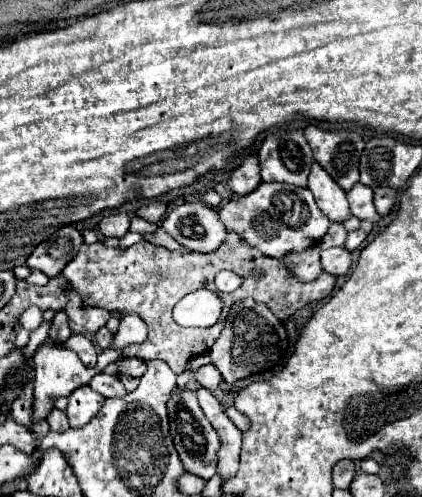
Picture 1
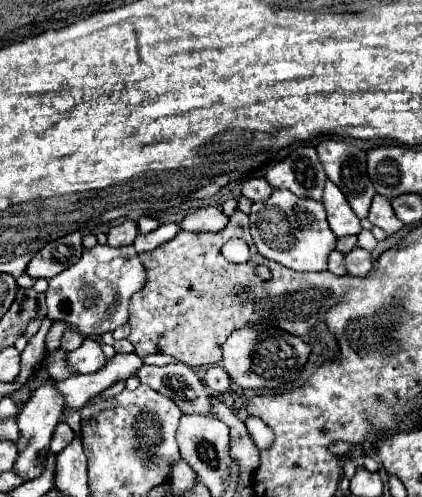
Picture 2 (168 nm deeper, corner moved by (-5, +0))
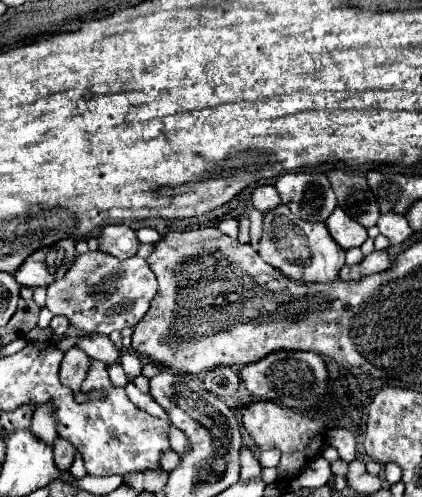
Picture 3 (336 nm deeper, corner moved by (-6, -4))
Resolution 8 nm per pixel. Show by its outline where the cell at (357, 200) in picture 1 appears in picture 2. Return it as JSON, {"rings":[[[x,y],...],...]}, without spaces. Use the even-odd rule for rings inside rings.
{"rings":[[[374,195],[368,219],[370,219],[372,225],[384,229],[388,235],[392,235],[392,233],[396,233],[398,229],[404,227],[404,223],[398,221],[398,217],[394,215],[390,201],[386,197],[382,197],[382,195]]]}

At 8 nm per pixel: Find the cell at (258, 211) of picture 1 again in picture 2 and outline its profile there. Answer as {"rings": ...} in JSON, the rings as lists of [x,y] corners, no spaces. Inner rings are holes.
{"rings":[[[274,189],[266,201],[252,203],[248,213],[250,233],[260,255],[294,271],[326,271],[326,257],[336,245],[330,225],[326,225],[324,205],[310,197],[298,197],[288,189]]]}

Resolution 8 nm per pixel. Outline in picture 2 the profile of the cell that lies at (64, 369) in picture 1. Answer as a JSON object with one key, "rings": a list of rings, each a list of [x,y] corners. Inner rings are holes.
{"rings":[[[48,379],[44,381],[38,389],[32,391],[26,407],[20,409],[18,413],[18,427],[22,429],[22,441],[18,441],[18,465],[14,467],[14,471],[24,477],[24,479],[34,479],[38,477],[38,473],[42,473],[42,461],[38,461],[38,453],[46,451],[50,447],[50,437],[56,429],[56,425],[60,423],[60,417],[64,413],[64,395],[58,391],[56,381]]]}

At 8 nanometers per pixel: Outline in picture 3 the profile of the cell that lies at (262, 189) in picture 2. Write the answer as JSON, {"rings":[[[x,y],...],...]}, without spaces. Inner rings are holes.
{"rings":[[[273,185],[257,187],[257,189],[253,191],[251,197],[253,197],[253,205],[255,205],[255,209],[259,209],[261,213],[267,213],[267,211],[275,209],[275,207],[281,203],[281,197],[279,197],[279,193],[275,191]]]}

